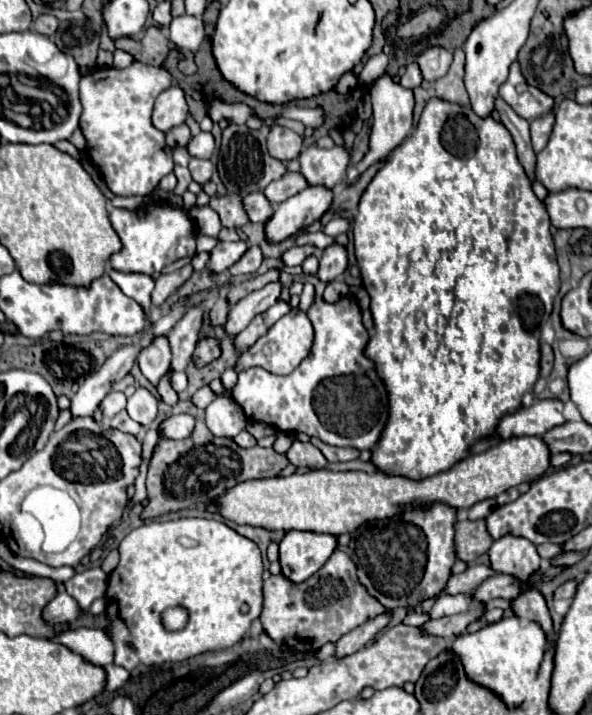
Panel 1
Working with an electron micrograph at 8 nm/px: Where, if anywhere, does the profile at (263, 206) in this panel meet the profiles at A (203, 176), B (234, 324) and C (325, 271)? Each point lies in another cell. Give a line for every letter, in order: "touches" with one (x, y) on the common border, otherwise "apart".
A: apart
B: apart
C: apart

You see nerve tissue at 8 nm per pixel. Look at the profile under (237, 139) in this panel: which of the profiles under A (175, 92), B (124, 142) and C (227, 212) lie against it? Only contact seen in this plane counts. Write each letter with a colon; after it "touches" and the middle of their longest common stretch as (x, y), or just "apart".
A: apart
B: apart
C: touches (235, 193)

